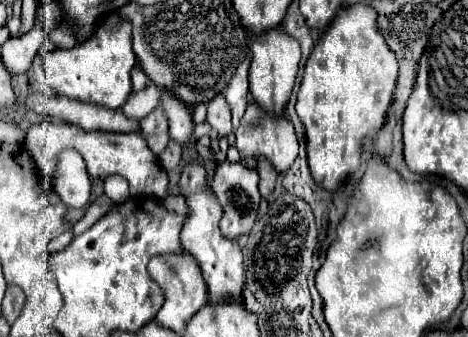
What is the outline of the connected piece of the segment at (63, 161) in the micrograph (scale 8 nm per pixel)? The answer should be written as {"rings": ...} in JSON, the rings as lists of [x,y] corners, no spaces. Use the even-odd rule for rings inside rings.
{"rings":[[[64,150],[58,156],[58,166],[50,178],[52,192],[68,206],[82,208],[88,204],[92,178],[86,170],[84,158],[74,150]]]}

